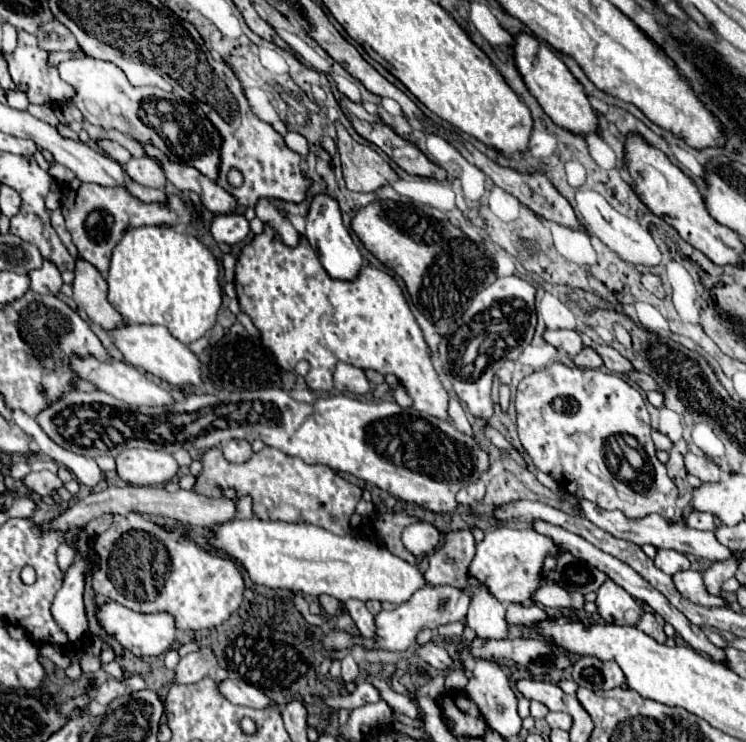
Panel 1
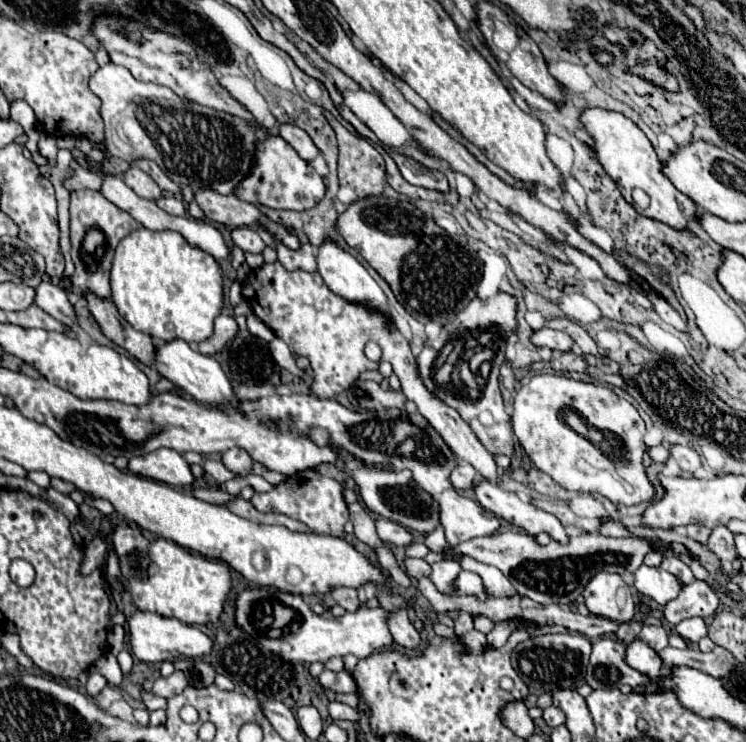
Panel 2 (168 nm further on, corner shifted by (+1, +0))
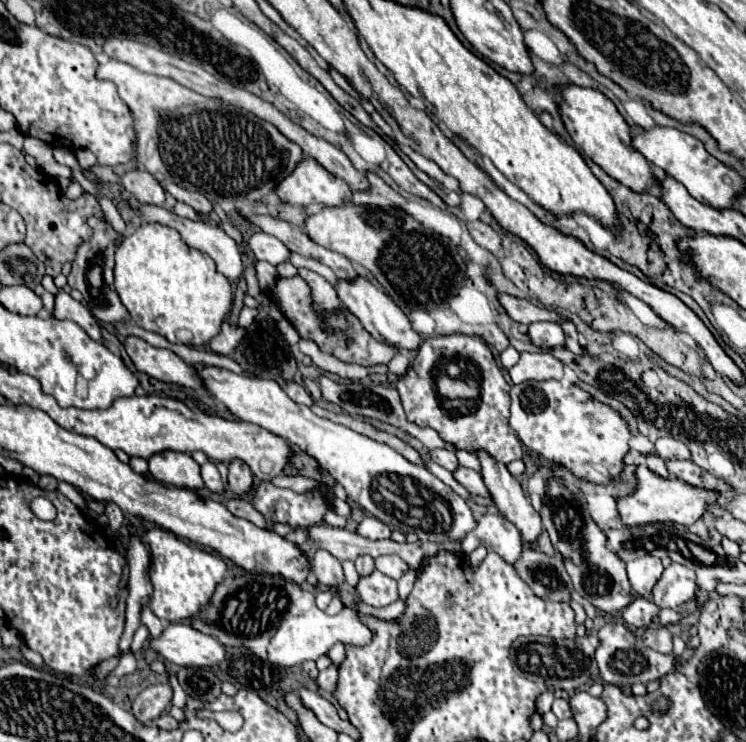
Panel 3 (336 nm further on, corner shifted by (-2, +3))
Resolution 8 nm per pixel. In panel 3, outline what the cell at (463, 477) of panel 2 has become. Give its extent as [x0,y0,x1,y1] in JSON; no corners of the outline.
[430,450,460,472]

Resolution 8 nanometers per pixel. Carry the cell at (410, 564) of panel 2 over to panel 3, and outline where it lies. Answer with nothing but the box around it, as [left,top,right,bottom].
[376,556,408,580]

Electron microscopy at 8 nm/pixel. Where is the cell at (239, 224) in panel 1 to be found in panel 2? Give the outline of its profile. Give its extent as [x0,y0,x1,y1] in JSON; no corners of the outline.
[231,227,265,253]

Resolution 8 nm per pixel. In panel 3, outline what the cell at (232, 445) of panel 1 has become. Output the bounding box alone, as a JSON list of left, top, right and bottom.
[228,460,252,494]

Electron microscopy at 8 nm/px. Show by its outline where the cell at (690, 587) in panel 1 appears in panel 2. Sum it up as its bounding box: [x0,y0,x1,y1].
[635,565,681,605]

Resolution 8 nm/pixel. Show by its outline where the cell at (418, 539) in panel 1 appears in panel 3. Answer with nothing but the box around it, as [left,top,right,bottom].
[356,516,390,540]

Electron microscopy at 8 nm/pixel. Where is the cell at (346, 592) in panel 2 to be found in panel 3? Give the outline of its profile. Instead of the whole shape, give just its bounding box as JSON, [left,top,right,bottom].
[312,550,344,588]

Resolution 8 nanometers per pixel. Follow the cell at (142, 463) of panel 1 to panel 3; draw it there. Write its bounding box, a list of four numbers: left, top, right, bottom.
[148,450,204,490]

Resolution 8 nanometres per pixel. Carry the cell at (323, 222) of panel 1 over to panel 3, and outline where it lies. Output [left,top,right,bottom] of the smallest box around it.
[336,276,420,350]

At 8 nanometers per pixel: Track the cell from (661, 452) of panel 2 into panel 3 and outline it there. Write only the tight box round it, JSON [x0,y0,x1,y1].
[646,456,670,478]

